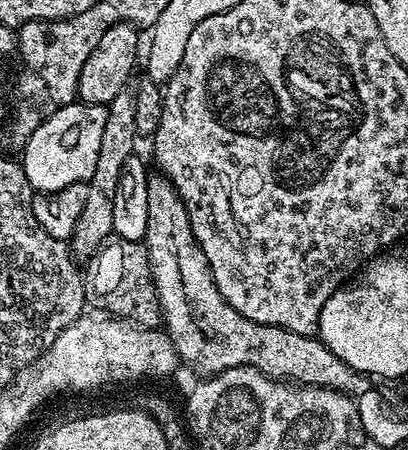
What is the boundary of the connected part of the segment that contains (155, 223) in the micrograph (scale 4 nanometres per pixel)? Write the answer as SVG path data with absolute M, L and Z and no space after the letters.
M164 172L156 173L150 173L147 178L149 219L143 241L149 252L155 298L161 301L161 310L165 313L164 329L169 339L173 341L180 361L190 362L201 376L212 376L236 366L254 366L255 369L268 374L270 378L292 380L294 383L308 386L329 388L332 382L353 382L353 378L349 378L351 367L343 360L339 360L339 356L331 353L320 337L247 320L247 316L235 312L235 308L227 304L227 300L215 284L207 256L197 243L193 229L189 227L189 214L185 210L184 200L177 195L177 189L170 182L168 175Z

